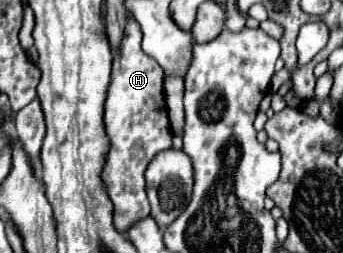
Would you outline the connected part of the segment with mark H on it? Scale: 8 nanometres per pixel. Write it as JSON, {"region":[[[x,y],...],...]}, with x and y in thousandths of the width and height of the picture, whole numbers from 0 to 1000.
{"region":[[[370,63],[359,166],[329,229],[329,300],[306,403],[306,506],[324,545],[324,593],[300,664],[300,719],[335,814],[329,885],[359,925],[376,885],[434,854],[434,791],[423,767],[423,664],[469,593],[504,577],[499,490],[481,435],[475,277],[411,198],[411,119],[394,71]]]}

